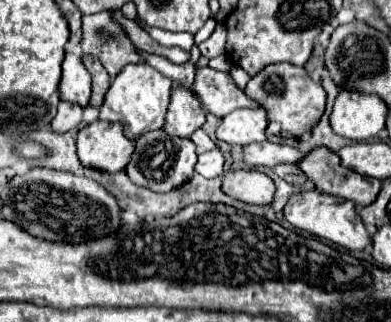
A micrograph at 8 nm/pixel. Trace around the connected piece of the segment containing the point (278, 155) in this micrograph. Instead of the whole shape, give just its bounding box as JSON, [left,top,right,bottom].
[245,143,305,167]

